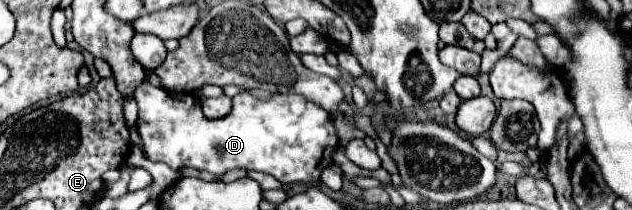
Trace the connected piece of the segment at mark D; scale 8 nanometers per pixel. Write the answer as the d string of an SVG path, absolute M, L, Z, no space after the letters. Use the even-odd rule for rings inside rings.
M144 81L134 91L134 99L138 105L136 131L140 135L146 157L150 161L162 161L176 171L194 167L194 169L210 171L214 175L222 175L230 169L246 169L246 171L254 169L276 177L282 185L314 183L320 179L322 169L332 165L332 153L338 147L338 137L334 133L328 111L298 95L274 95L270 101L258 101L248 93L240 93L232 99L234 107L230 117L224 119L204 117L200 103L192 101L190 93L168 91L164 87L154 87L148 81Z

